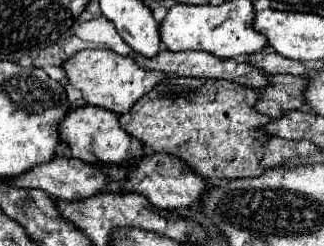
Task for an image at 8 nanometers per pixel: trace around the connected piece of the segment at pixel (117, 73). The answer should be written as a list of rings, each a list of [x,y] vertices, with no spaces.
[[[84,49],[74,57],[70,57],[64,63],[64,69],[68,73],[70,85],[82,91],[84,101],[88,105],[112,109],[116,113],[128,113],[130,107],[134,107],[140,97],[150,93],[150,89],[158,81],[164,81],[170,77],[158,71],[146,71],[132,57],[122,57],[112,49]]]

